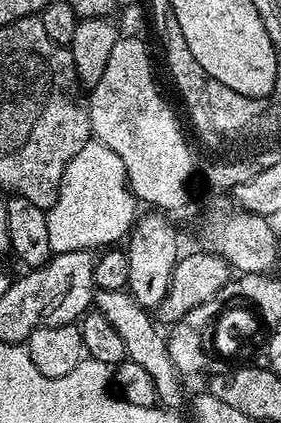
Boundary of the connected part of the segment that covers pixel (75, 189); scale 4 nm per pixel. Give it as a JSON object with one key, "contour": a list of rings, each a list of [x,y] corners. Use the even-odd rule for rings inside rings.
{"contour":[[[90,140],[66,164],[58,200],[47,210],[50,228],[50,248],[53,254],[92,250],[92,230],[116,230],[135,223],[138,217],[138,199],[128,186],[126,168],[118,160],[115,152],[110,152],[106,144]]]}

